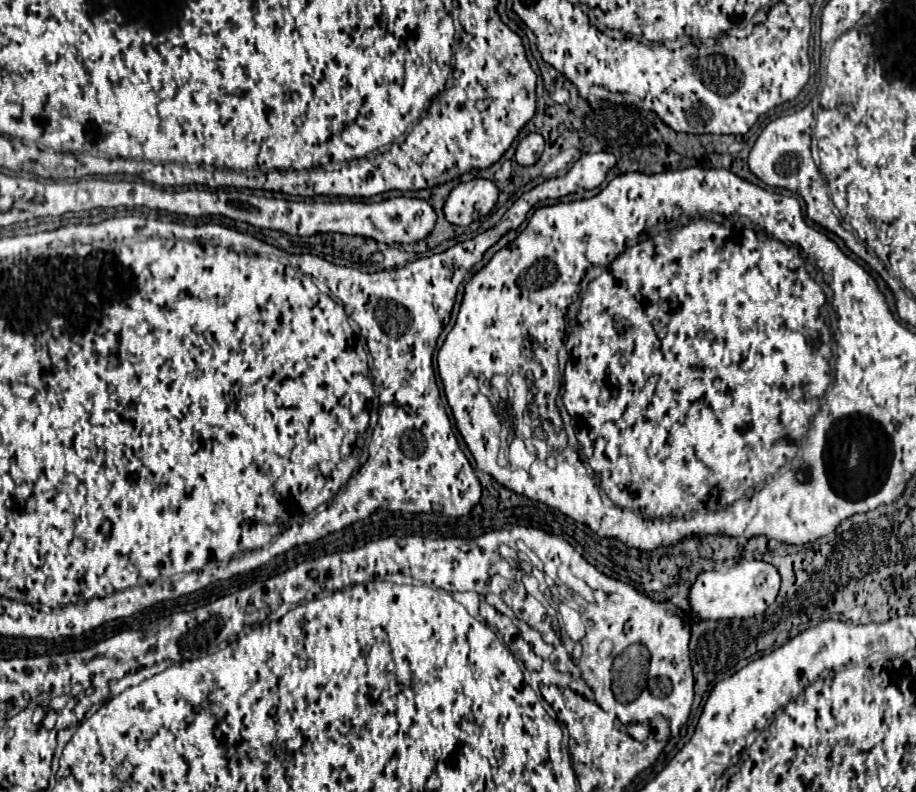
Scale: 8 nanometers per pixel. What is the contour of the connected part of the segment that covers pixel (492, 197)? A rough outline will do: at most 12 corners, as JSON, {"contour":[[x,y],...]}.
{"contour":[[488,179],[456,185],[444,217],[470,225],[490,213],[498,189]]}

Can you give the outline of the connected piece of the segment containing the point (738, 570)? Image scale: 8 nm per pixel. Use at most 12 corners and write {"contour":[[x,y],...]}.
{"contour":[[740,559],[690,587],[702,620],[750,619],[780,591],[772,563]]}

